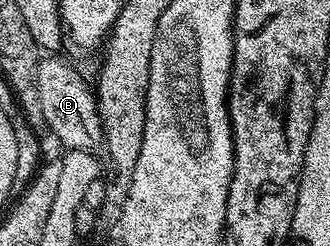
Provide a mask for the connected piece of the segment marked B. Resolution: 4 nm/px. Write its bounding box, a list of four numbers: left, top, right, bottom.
[37,59,102,150]

